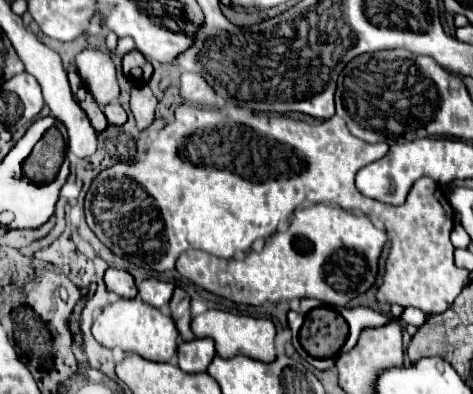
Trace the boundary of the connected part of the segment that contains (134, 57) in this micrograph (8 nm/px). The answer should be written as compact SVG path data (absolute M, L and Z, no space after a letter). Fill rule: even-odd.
M136 49L124 55L122 67L124 67L124 73L126 73L126 75L130 75L130 71L132 71L134 67L140 67L140 69L144 71L144 79L142 79L142 81L146 81L146 79L150 77L150 73L152 73L152 65L150 65L150 63L144 59L144 55L140 55L140 51L136 51Z

